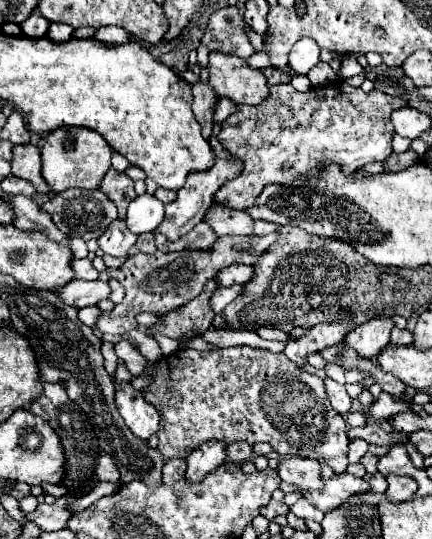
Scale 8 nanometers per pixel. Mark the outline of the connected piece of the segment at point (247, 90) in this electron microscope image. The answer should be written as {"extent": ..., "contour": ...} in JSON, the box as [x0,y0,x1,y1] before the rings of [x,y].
{"extent":[210,53,268,105],"contour":[[[210,53],[210,85],[218,97],[228,97],[234,103],[258,105],[268,97],[266,77],[258,69],[250,69],[240,57]]]}

